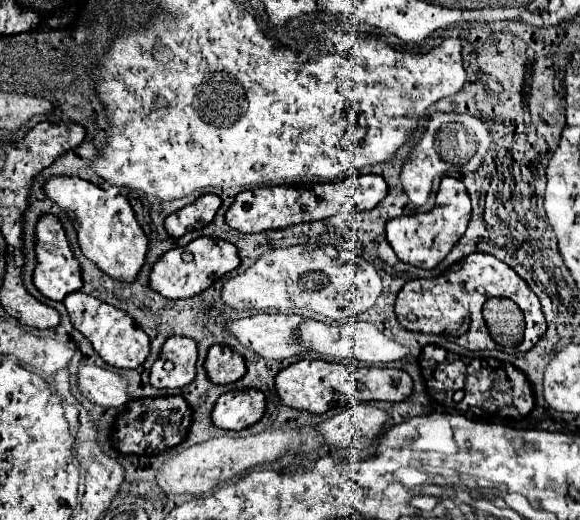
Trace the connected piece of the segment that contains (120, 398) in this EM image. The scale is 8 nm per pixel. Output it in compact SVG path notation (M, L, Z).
M81 365L77 371L77 383L81 395L101 407L125 407L129 403L125 379L109 369Z

